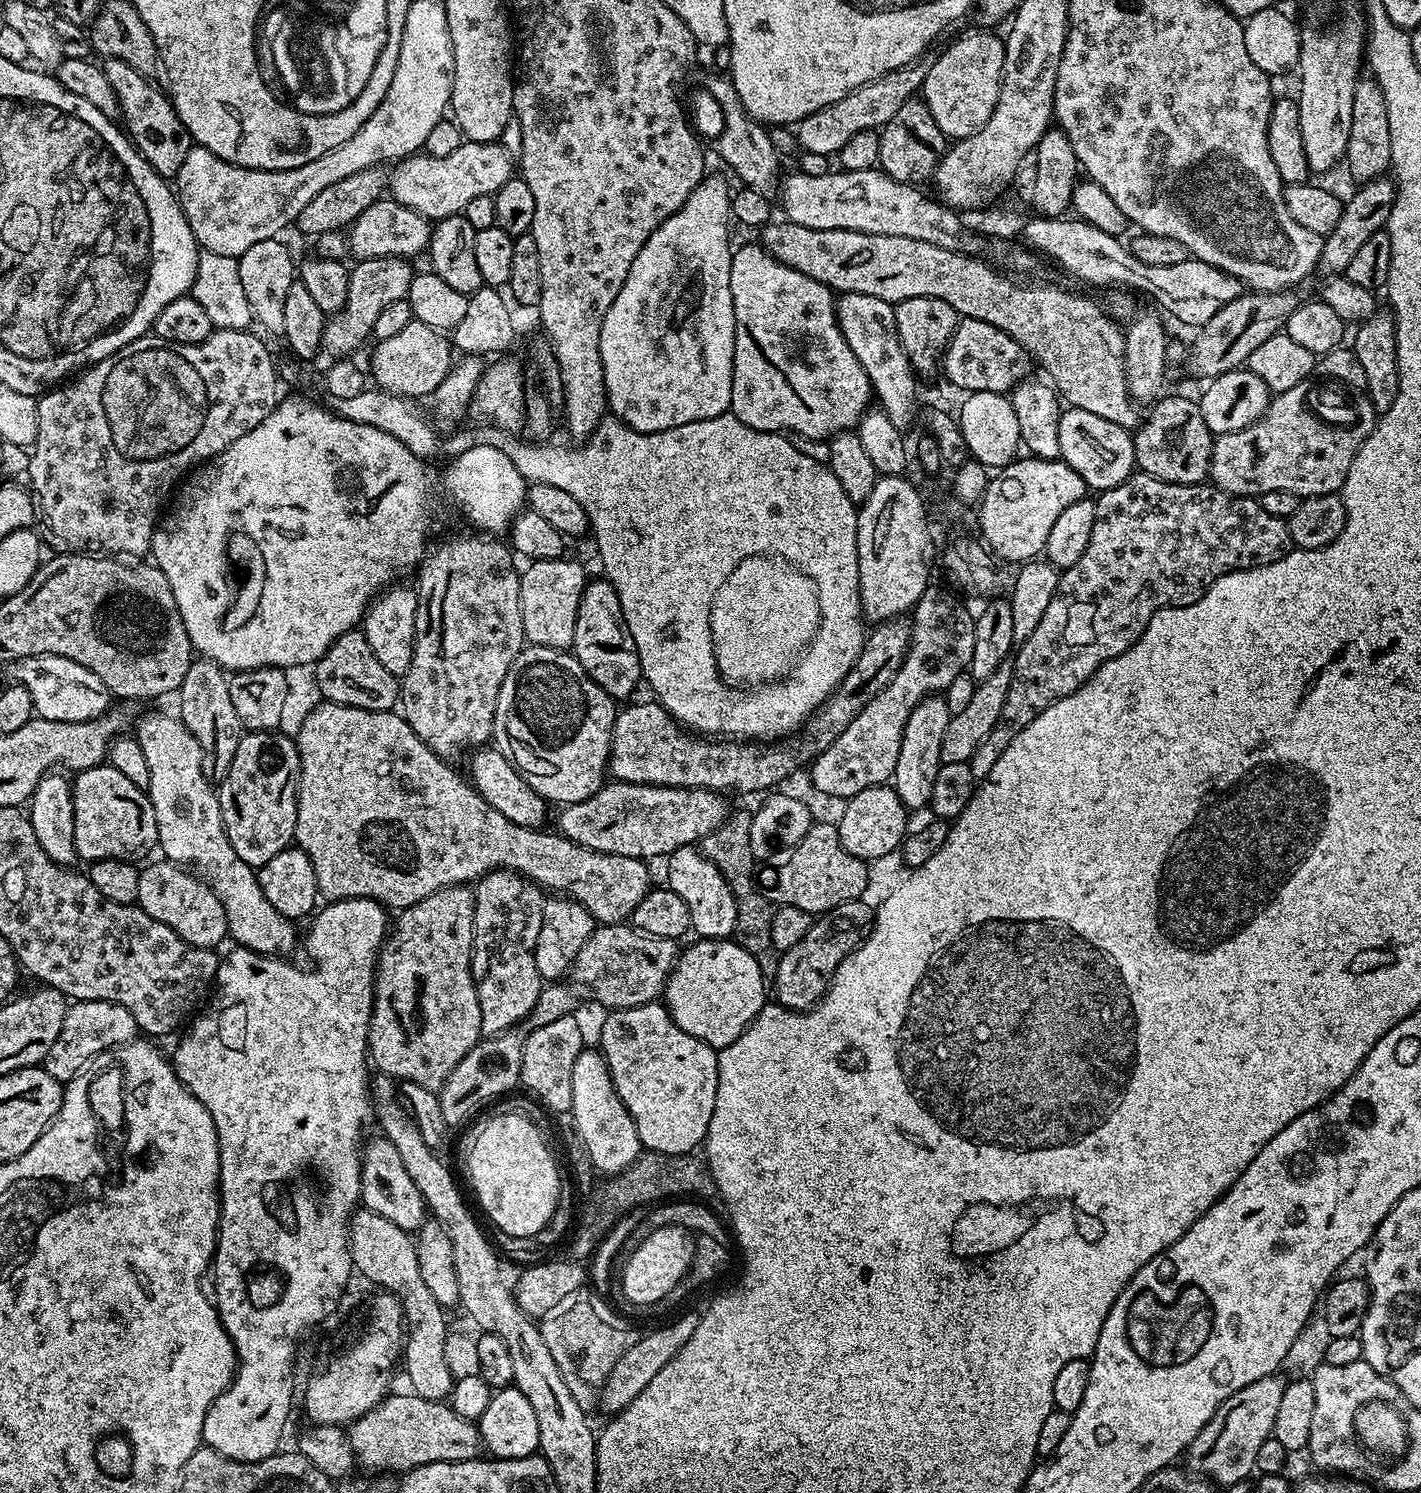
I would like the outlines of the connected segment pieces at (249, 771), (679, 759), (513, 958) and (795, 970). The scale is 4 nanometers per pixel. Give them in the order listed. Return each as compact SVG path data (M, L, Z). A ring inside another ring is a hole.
M245 731L224 780L218 784L222 822L230 846L234 846L234 854L242 862L257 870L266 866L270 858L282 854L296 839L300 755L295 739L282 733Z
M907 615L895 616L877 623L873 628L876 629L873 632L871 629L867 633L862 654L858 656L854 666L846 674L846 678L842 678L842 682L831 692L827 702L821 704L804 721L802 725L804 737L801 740L784 738L776 742L781 744L776 744L773 748L764 748L768 746L760 742L725 742L720 738L701 738L677 724L659 702L629 703L624 706L629 708L621 707L616 714L616 721L612 727L612 749L608 755L607 771L611 775L613 772L616 775L613 777L617 781L626 784L653 784L663 788L708 788L712 792L721 794L727 793L727 788L733 788L736 792L761 791L760 793L775 789L789 774L815 760L822 754L822 750L829 748L834 738L838 738L838 734L842 734L842 730L846 730L846 726L850 726L850 722L854 722L854 718L858 718L858 714L862 714L862 710L866 710L866 706L870 706L870 702L874 702L874 698L878 698L878 694L882 694L882 690L886 690L886 686L890 686L890 682L898 674L912 641L911 619Z
M506 868L488 872L475 881L472 976L476 979L485 1037L501 1036L523 1025L536 1008L542 987L536 965L536 943L538 930L542 930L545 899L545 893L532 881Z
M863 899L851 900L837 908L831 908L828 912L817 915L812 921L810 930L806 930L806 938L802 938L790 950L779 953L776 961L775 999L783 1008L791 1008L793 1012L807 1012L808 1009L819 1004L828 992L828 985L832 982L832 976L838 970L842 961L863 944L864 939L872 933L872 926L876 923L876 914L873 905L864 904Z

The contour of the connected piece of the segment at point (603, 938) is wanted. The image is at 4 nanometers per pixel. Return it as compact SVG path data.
M631 923L602 924L593 927L590 938L586 938L582 950L578 950L570 976L581 989L589 988L593 998L605 1004L605 1009L642 1006L653 1003L663 993L664 983L680 959L681 951L677 941L646 936Z

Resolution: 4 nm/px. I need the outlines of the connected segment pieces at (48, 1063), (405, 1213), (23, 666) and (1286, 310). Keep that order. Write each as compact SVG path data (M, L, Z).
M78 1000L69 1003L62 1030L58 1030L58 1038L54 1038L54 1046L50 1046L42 1066L54 1079L67 1082L85 1071L98 1054L117 1048L120 1044L128 1044L137 1036L134 1014L130 1014L126 1006L101 1000Z
M383 1138L370 1140L363 1145L360 1158L360 1199L363 1207L374 1214L382 1214L382 1218L390 1218L390 1222L403 1232L419 1233L426 1222L426 1205L418 1186L414 1186L414 1178L410 1178L402 1157L392 1143Z
M61 655L27 656L3 665L4 680L26 685L34 701L34 714L41 720L86 722L113 707L114 697L96 674Z
M1281 290L1279 292L1245 291L1244 295L1228 302L1199 329L1200 337L1192 344L1192 349L1186 352L1188 368L1196 376L1211 378L1227 372L1237 371L1247 365L1250 354L1266 342L1266 338L1277 335L1283 329L1284 323L1294 314L1301 304L1301 297L1295 296L1295 291Z

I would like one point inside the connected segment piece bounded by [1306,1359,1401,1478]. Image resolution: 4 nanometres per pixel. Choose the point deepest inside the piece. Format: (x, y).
(1339, 1391)

